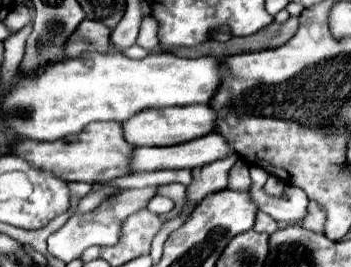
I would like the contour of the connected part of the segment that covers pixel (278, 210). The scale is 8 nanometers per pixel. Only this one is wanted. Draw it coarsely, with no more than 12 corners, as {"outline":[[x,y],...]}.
{"outline":[[251,167],[249,194],[259,211],[281,225],[306,216],[309,199],[298,188],[298,199],[265,193],[265,169]]}

